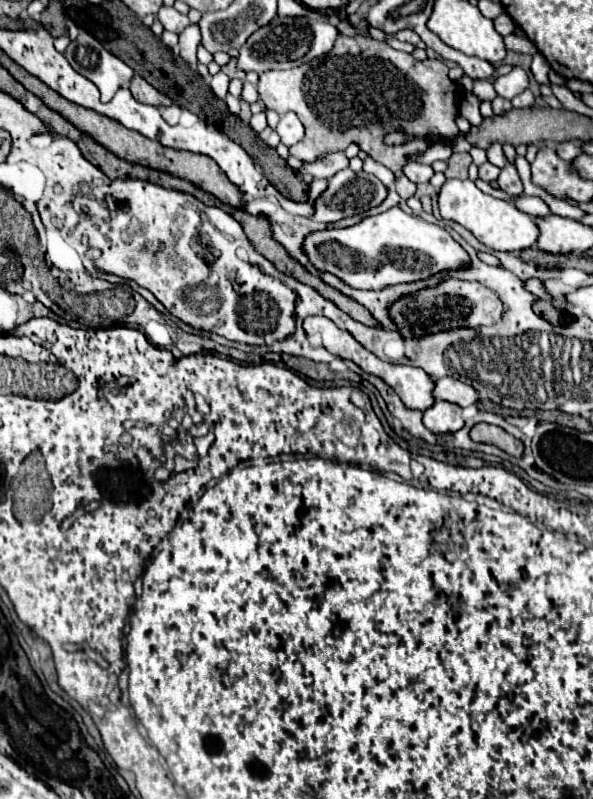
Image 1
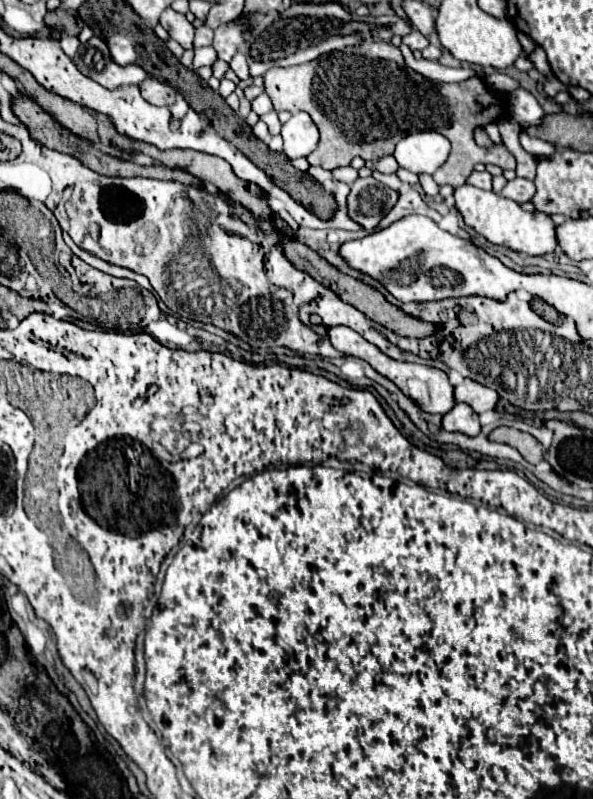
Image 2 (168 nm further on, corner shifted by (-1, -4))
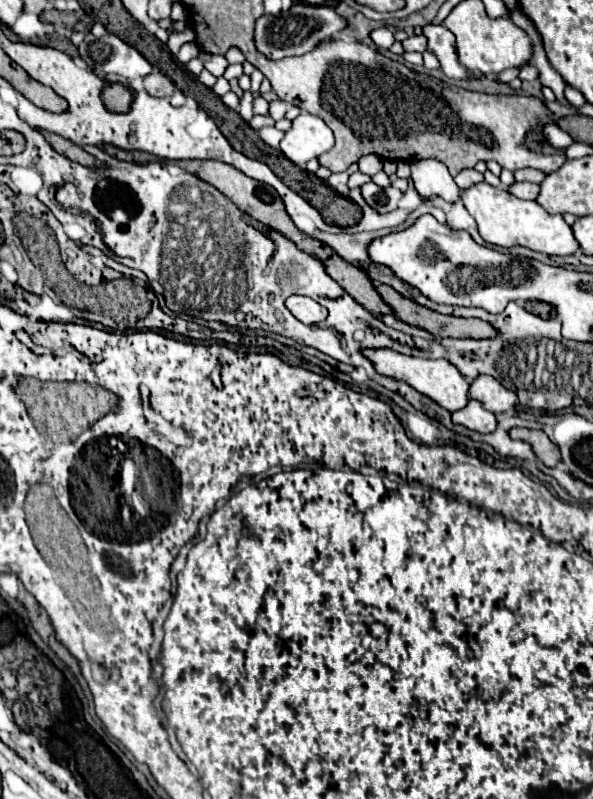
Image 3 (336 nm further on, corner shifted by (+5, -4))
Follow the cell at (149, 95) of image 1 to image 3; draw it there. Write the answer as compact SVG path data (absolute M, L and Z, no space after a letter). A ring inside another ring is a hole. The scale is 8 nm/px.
M154 69L148 77L144 77L144 87L148 93L152 93L154 97L168 97L174 93L174 83L160 73L160 69Z

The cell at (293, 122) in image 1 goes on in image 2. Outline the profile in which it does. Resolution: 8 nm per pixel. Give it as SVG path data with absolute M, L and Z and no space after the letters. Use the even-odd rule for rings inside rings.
M304 111L294 113L284 125L282 125L282 139L284 139L284 153L286 157L306 157L314 151L318 143L318 129L312 123L310 115Z

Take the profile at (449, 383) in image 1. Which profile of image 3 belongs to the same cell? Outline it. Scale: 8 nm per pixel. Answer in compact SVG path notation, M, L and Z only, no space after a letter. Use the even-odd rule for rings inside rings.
M480 375L470 389L470 399L484 403L484 407L492 413L504 413L516 407L518 395L506 389L498 379L490 375Z

